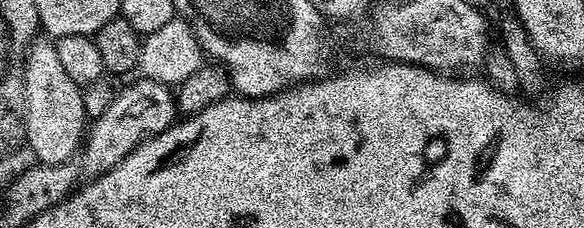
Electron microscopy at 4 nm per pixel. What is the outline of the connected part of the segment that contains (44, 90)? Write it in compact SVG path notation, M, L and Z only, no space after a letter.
M38 39L29 47L24 61L24 139L26 145L36 155L37 162L60 164L69 162L81 146L86 126L85 101L83 90L67 76L59 62L55 44Z

